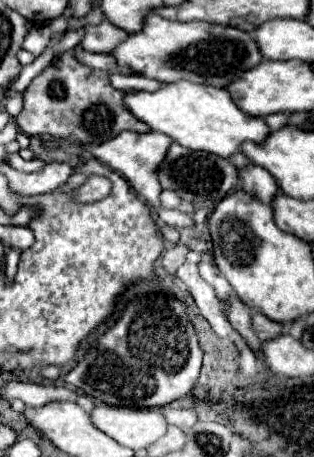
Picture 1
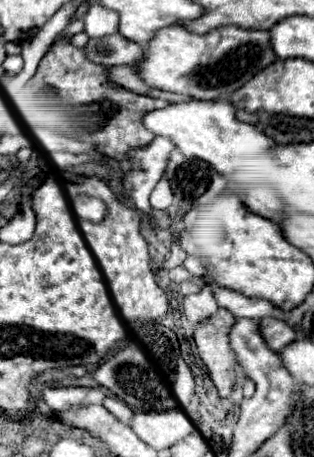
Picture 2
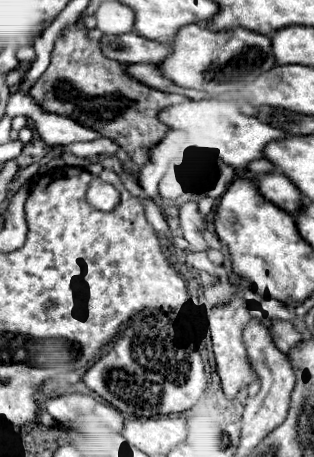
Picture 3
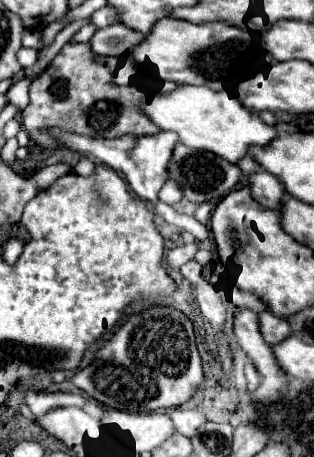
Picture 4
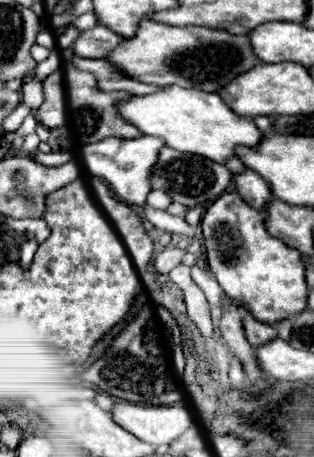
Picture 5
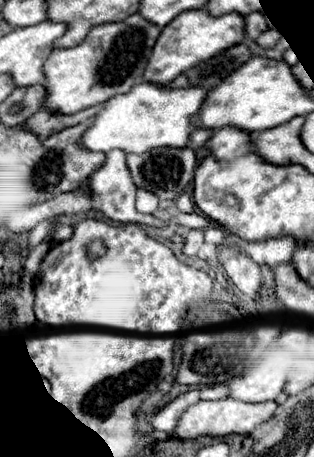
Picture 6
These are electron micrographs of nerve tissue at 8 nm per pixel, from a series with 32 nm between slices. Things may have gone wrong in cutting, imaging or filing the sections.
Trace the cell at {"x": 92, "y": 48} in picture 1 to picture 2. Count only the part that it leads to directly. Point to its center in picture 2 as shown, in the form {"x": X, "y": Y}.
{"x": 107, "y": 50}

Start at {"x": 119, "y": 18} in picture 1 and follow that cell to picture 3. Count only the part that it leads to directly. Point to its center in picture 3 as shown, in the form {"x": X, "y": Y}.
{"x": 163, "y": 8}

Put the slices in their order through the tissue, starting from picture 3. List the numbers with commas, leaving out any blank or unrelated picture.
3, 2, 6, 4, 5, 1

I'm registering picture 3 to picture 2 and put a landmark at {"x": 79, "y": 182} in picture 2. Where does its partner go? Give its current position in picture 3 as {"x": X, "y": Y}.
{"x": 95, "y": 170}

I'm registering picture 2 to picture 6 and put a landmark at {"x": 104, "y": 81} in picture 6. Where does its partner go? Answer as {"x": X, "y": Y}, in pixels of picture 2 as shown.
{"x": 196, "y": 78}

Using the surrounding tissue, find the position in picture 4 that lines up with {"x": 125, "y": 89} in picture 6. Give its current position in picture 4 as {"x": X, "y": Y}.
{"x": 215, "y": 88}

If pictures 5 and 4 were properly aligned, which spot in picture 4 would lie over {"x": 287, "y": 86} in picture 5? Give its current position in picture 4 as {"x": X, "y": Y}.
{"x": 295, "y": 84}

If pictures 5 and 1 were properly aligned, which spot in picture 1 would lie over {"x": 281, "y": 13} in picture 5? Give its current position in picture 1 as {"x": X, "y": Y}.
{"x": 289, "y": 11}

